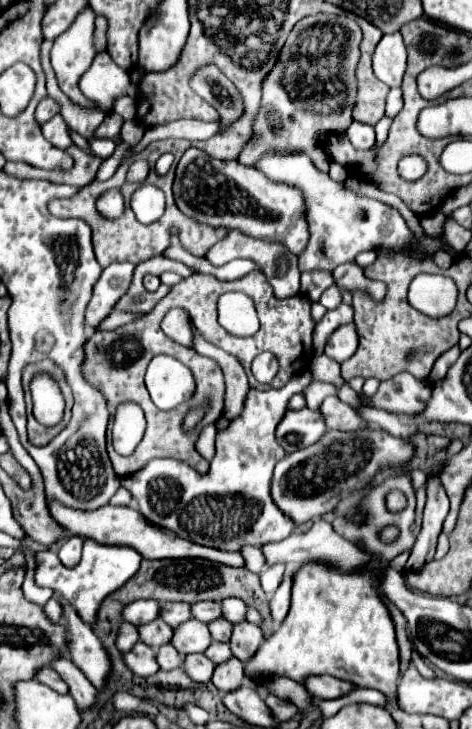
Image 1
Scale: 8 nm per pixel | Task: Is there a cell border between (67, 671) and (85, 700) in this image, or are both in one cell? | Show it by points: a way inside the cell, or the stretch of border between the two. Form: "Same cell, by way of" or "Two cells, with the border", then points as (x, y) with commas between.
Same cell, by way of (86, 694)

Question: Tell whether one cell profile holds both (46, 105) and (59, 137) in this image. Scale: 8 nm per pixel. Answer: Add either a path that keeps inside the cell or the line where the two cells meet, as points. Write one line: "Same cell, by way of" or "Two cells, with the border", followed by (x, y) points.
Two cells, with the border (41, 127), (43, 124), (46, 124), (49, 120), (51, 120), (53, 116), (56, 116), (58, 113), (60, 113)

